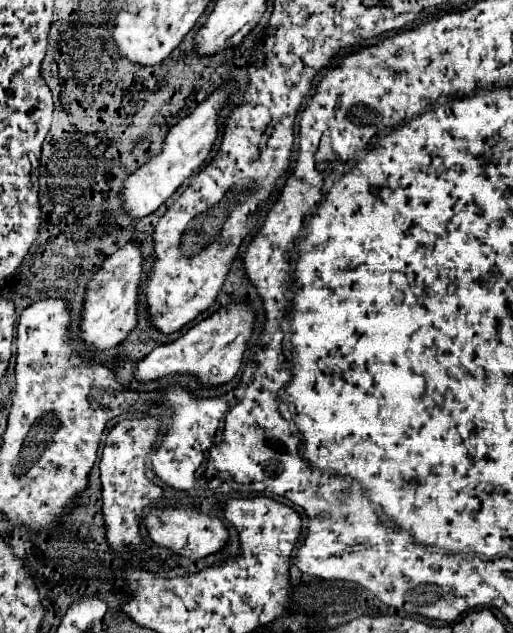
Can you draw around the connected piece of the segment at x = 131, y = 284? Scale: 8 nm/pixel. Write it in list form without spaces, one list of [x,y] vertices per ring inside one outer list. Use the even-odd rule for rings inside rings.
[[[128,242],[124,248],[114,252],[104,260],[100,270],[92,276],[84,292],[82,320],[80,320],[80,338],[90,344],[90,352],[102,352],[120,344],[130,330],[134,328],[136,304],[138,304],[138,284],[142,276],[142,254],[134,242]]]

